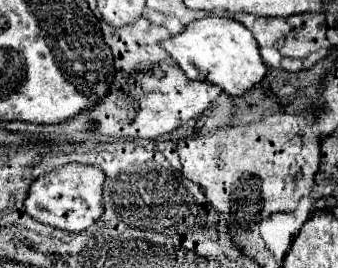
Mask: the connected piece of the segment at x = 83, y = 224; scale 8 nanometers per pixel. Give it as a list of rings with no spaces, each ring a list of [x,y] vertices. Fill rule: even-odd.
[[[66,164],[34,182],[24,208],[28,216],[42,224],[60,228],[64,232],[82,232],[102,216],[102,182],[102,172],[94,170],[94,166]]]

